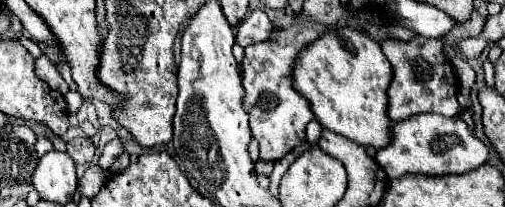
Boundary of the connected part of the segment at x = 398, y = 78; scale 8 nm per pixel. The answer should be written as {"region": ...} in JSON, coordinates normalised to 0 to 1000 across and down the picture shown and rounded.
{"region":[[[822,169],[814,198],[762,188],[754,227],[778,324],[778,382],[766,430],[766,556],[778,594],[830,546],[873,546],[881,565],[901,565],[909,546],[909,401],[893,304],[873,256],[877,188],[842,188],[834,169]]]}

